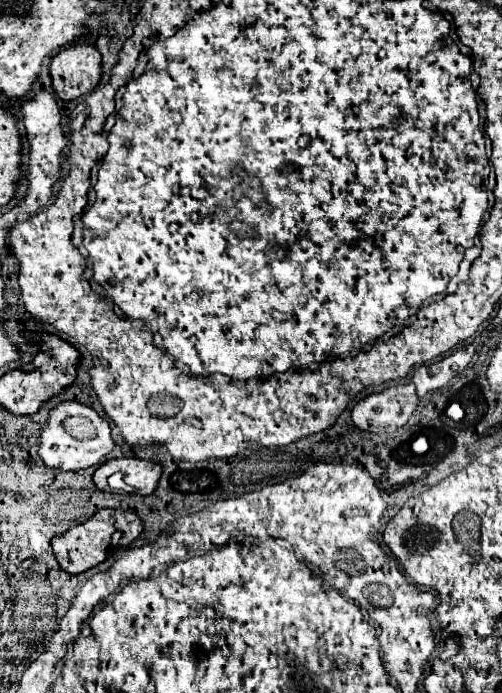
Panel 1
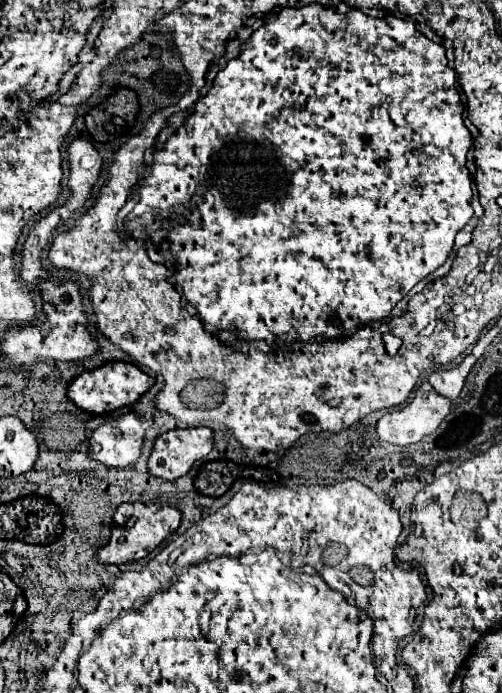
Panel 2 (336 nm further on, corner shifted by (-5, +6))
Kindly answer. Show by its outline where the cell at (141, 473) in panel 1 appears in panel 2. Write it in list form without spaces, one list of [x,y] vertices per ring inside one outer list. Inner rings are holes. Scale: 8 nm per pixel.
[[[210,427],[176,429],[160,435],[148,459],[152,475],[174,481],[190,471],[190,467],[206,457],[214,447],[214,431]]]

